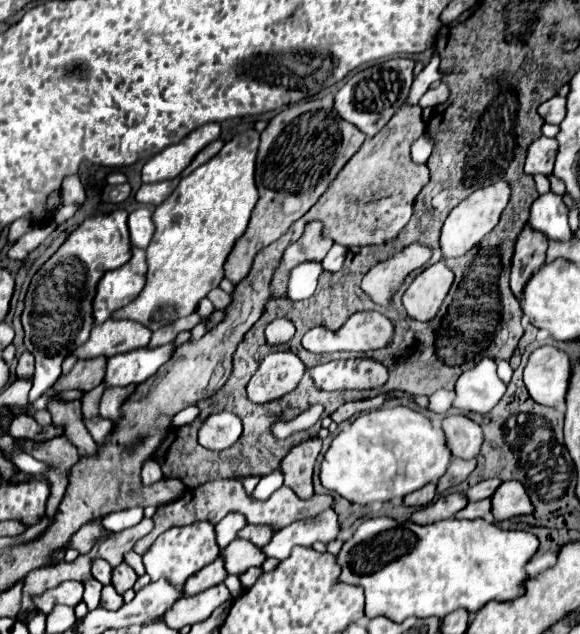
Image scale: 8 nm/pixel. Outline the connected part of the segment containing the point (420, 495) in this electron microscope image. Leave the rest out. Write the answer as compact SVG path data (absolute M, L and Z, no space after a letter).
M427 484L427 486L423 486L423 488L419 488L419 490L411 492L411 494L407 494L403 498L403 502L405 502L405 506L419 508L419 506L427 506L433 498L435 498L435 484Z

